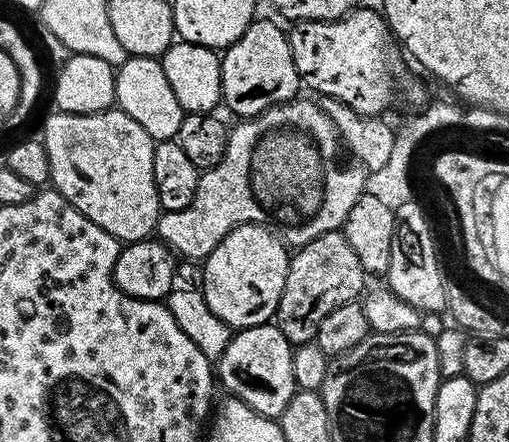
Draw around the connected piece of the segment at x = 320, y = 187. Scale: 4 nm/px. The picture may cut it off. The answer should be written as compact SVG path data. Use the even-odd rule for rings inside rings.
M293 100L262 112L257 118L237 121L228 132L224 159L212 170L205 170L198 180L198 192L186 208L164 212L157 222L155 233L173 255L184 258L207 258L225 236L247 222L267 223L276 218L275 229L289 247L299 248L310 240L331 230L340 230L361 196L366 192L363 169L340 163L342 139L336 126L315 102Z

